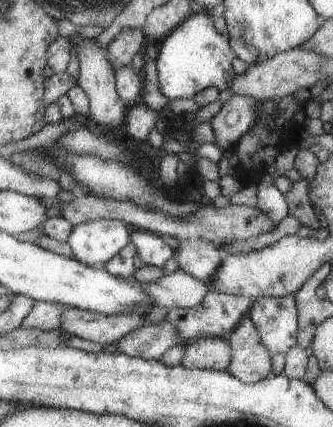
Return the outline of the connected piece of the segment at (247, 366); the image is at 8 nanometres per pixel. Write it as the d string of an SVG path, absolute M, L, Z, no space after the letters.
M247 315L228 335L233 348L228 372L244 383L255 383L272 374L272 354L260 340L254 322Z

